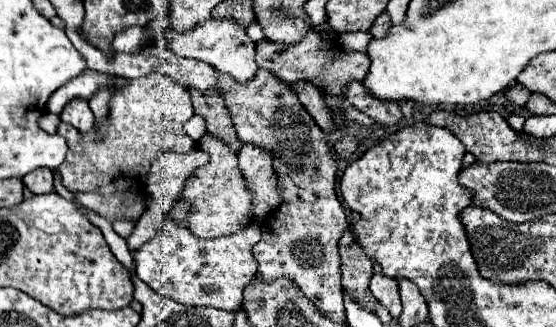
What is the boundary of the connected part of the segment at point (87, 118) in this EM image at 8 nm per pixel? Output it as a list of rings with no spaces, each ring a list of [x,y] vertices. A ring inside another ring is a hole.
[[[72,101],[64,109],[64,113],[60,115],[60,119],[64,123],[74,125],[78,129],[78,133],[82,133],[82,135],[90,133],[92,127],[94,127],[94,115],[90,113],[90,107],[88,107],[86,101]]]

